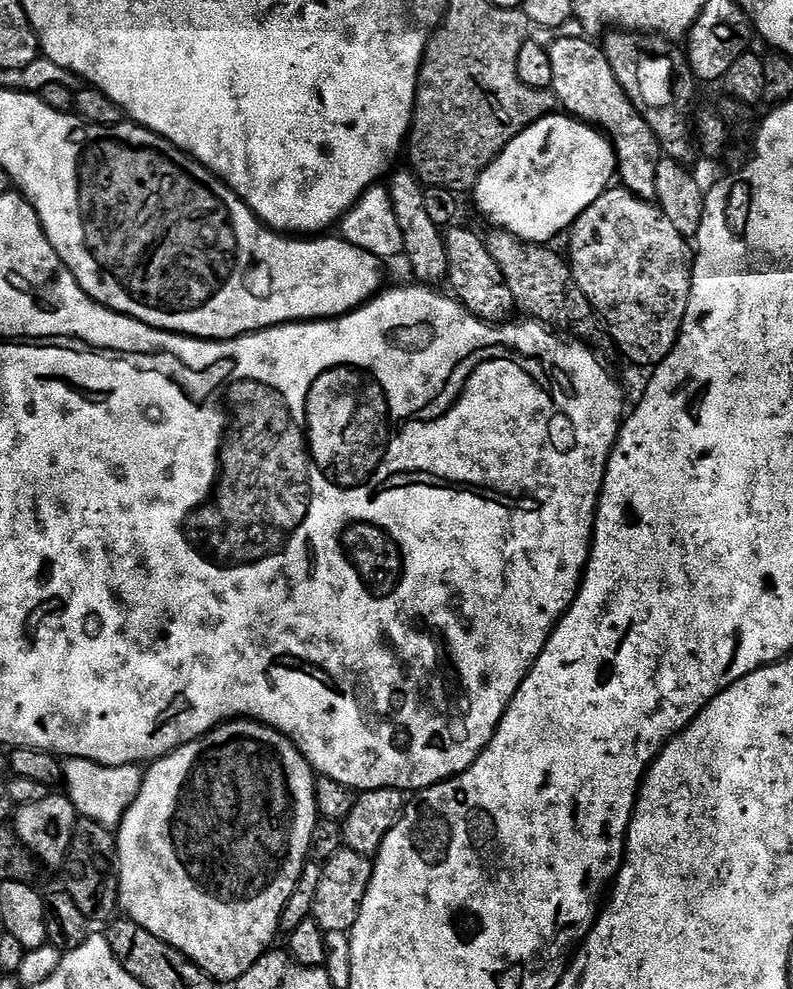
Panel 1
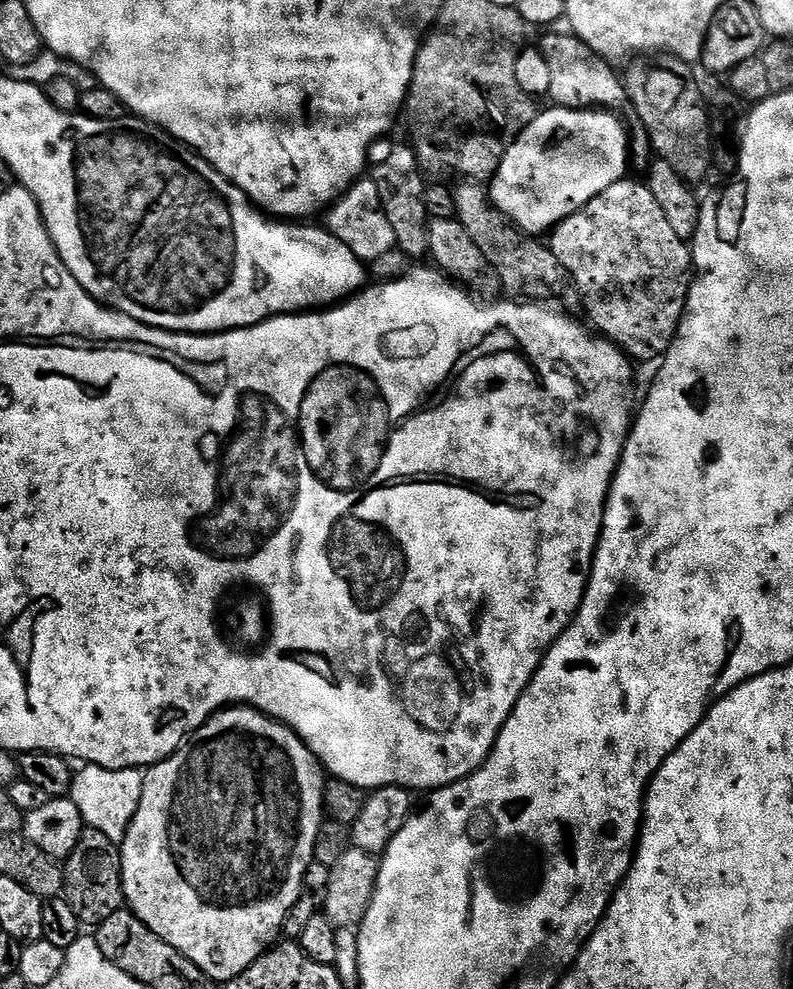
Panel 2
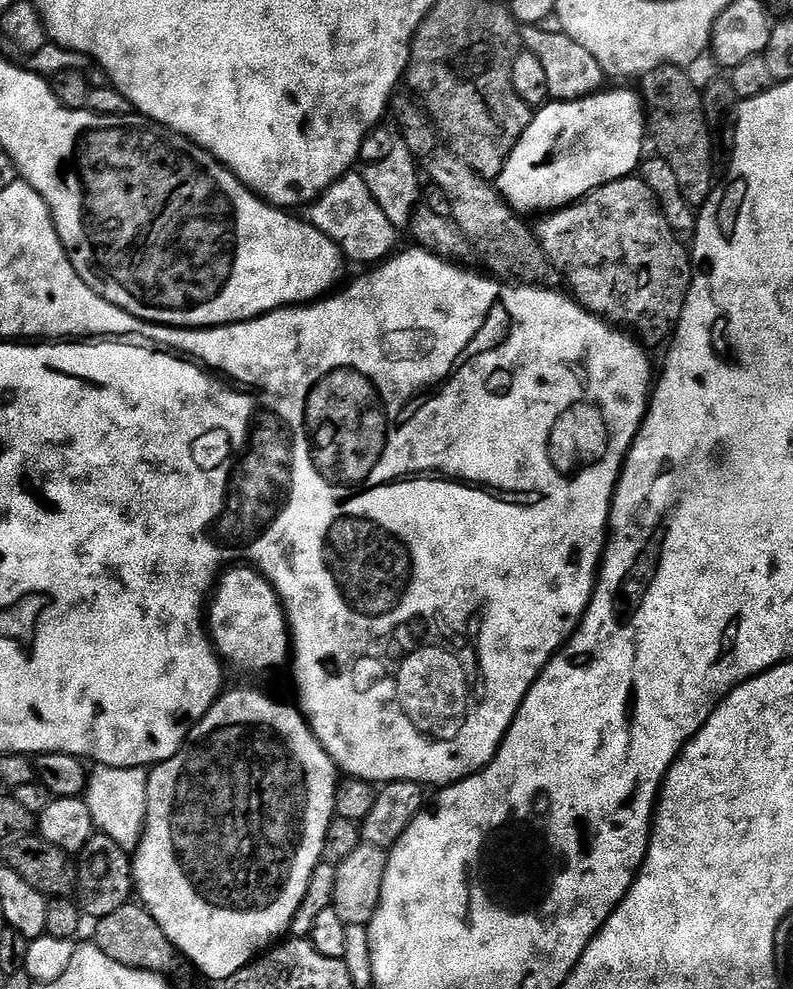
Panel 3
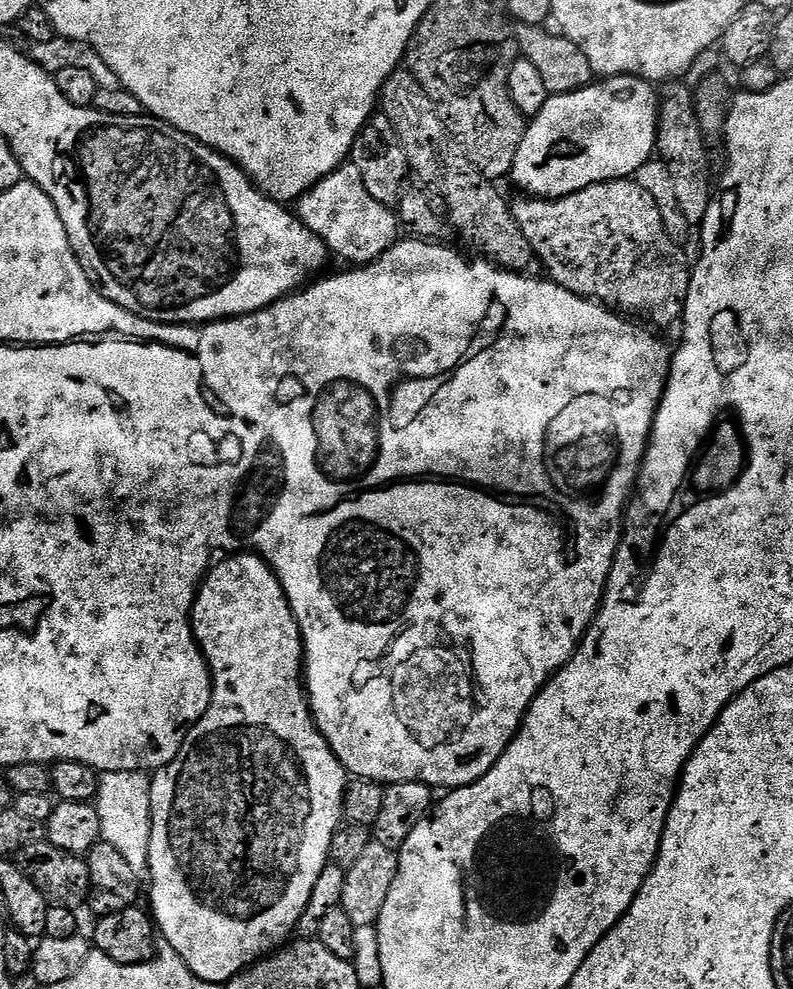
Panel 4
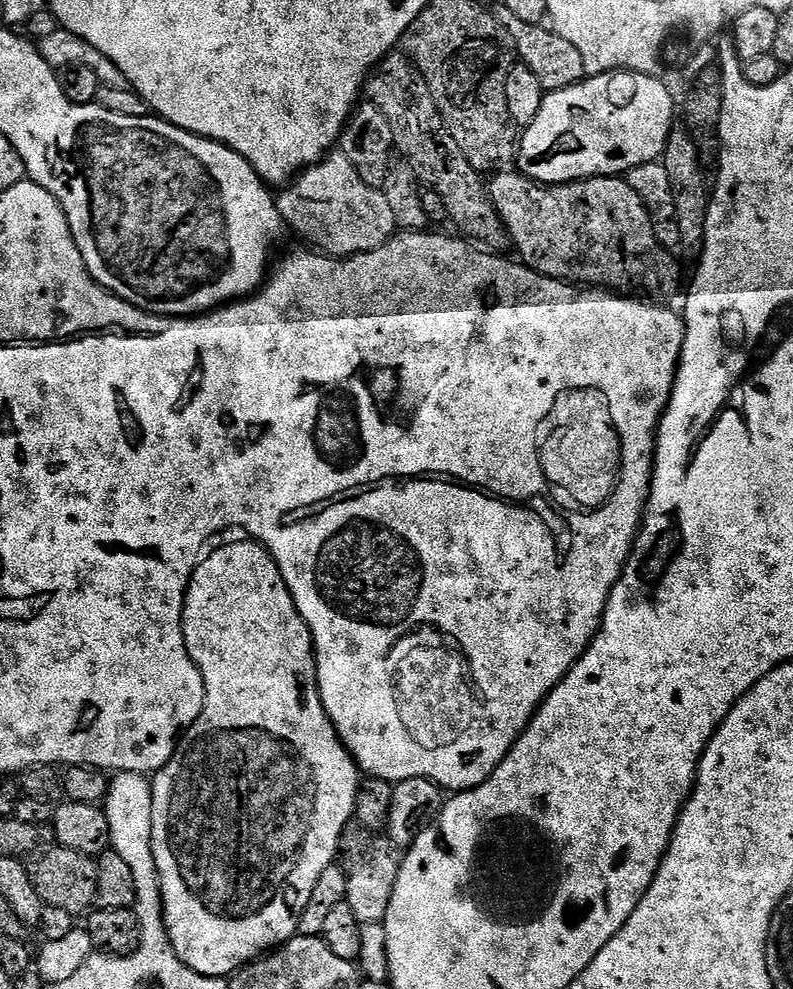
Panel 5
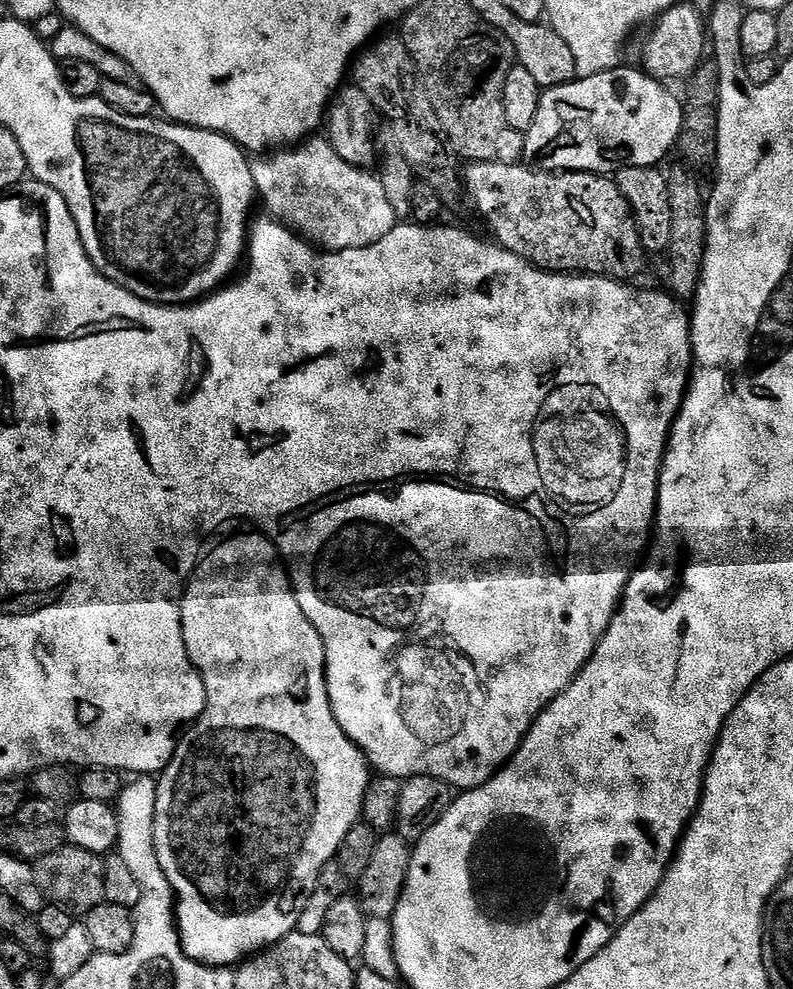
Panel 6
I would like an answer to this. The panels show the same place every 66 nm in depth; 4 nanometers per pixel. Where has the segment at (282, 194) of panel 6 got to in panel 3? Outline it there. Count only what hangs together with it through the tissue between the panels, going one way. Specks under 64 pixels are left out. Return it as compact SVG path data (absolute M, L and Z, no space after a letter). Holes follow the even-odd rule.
M353 170L341 180L335 180L317 200L312 201L307 212L311 224L336 243L349 261L357 260L360 264L368 264L364 266L376 266L393 255L397 247L398 230L390 218L382 214L382 206L374 202L374 194L370 194L359 171Z

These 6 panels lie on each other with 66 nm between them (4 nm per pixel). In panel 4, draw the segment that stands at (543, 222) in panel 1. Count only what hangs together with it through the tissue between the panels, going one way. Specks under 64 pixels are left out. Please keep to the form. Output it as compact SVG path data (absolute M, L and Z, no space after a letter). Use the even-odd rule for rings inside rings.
M609 76L589 84L587 88L579 88L577 92L549 95L546 106L542 106L540 113L531 117L525 127L512 163L510 180L529 197L555 198L569 196L591 184L635 177L636 171L647 160L653 159L656 152L657 115L657 89L639 76Z

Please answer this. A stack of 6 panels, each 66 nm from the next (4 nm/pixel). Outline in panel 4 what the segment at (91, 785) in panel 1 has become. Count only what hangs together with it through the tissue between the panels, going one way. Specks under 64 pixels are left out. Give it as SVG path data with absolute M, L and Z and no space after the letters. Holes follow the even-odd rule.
M106 772L100 776L100 784L96 787L94 803L100 823L100 839L103 843L114 846L114 850L118 850L118 854L130 862L130 870L134 870L137 878L148 875L152 829L151 789L152 776L147 772Z

